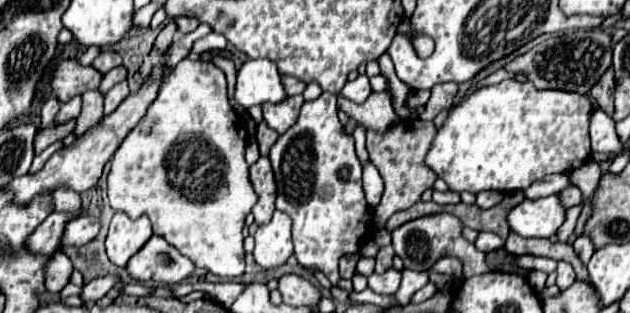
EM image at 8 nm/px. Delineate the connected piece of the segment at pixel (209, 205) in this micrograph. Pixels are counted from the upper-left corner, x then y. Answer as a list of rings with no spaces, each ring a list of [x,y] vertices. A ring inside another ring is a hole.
[[[183,59],[167,77],[143,121],[125,137],[111,159],[111,173],[107,177],[111,207],[127,213],[131,219],[147,215],[153,233],[189,257],[195,267],[221,277],[243,275],[245,251],[241,229],[257,201],[245,163],[245,139],[243,121],[227,101],[225,73],[211,61]],[[191,141],[205,141],[219,153],[219,163],[209,171],[209,177],[183,177],[183,173],[171,177],[167,161],[173,147]]]

